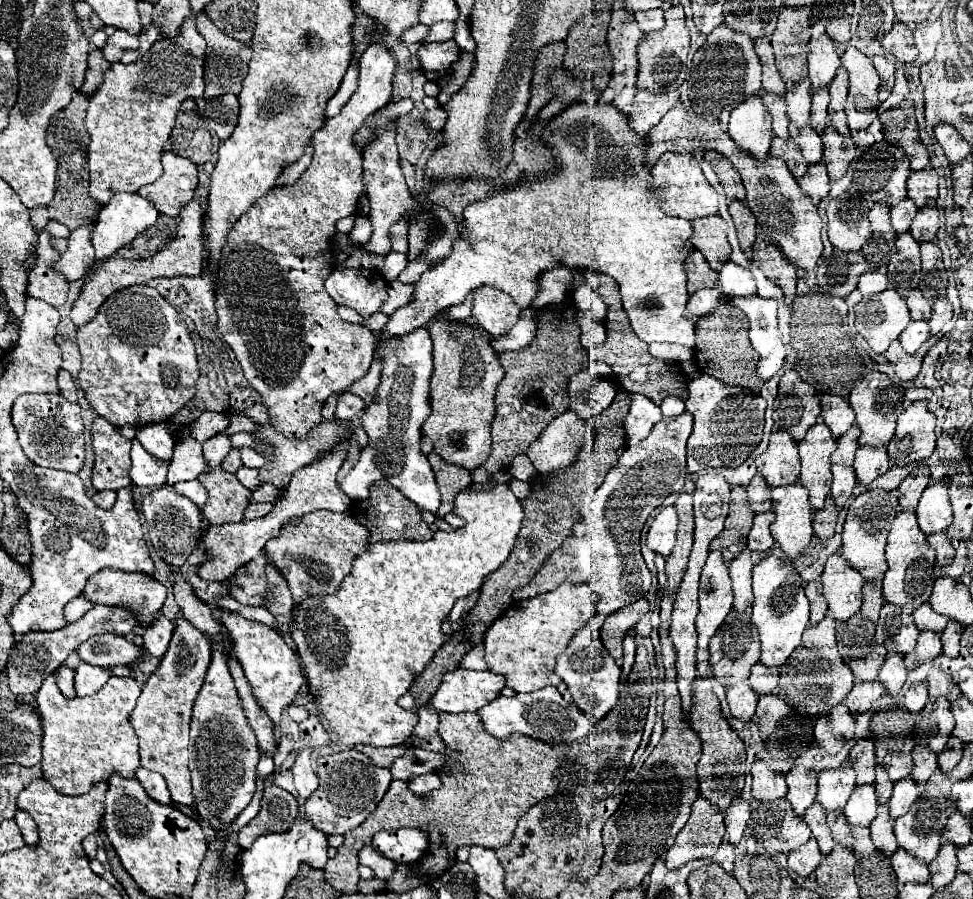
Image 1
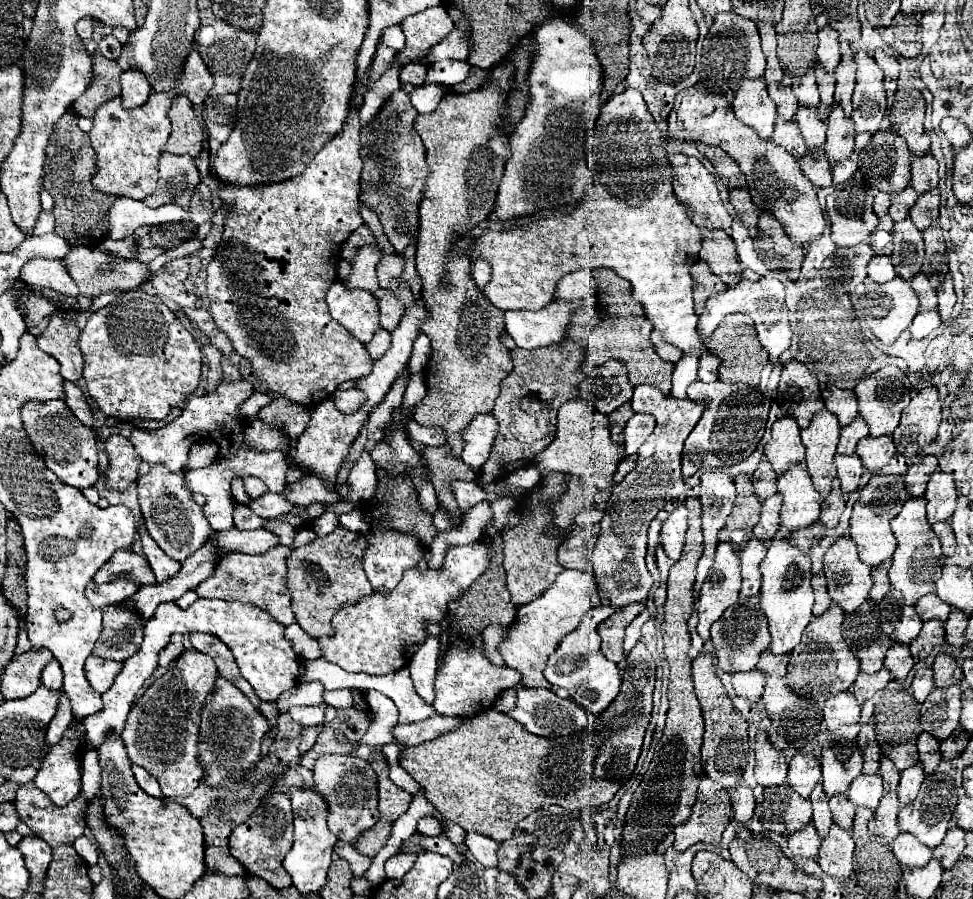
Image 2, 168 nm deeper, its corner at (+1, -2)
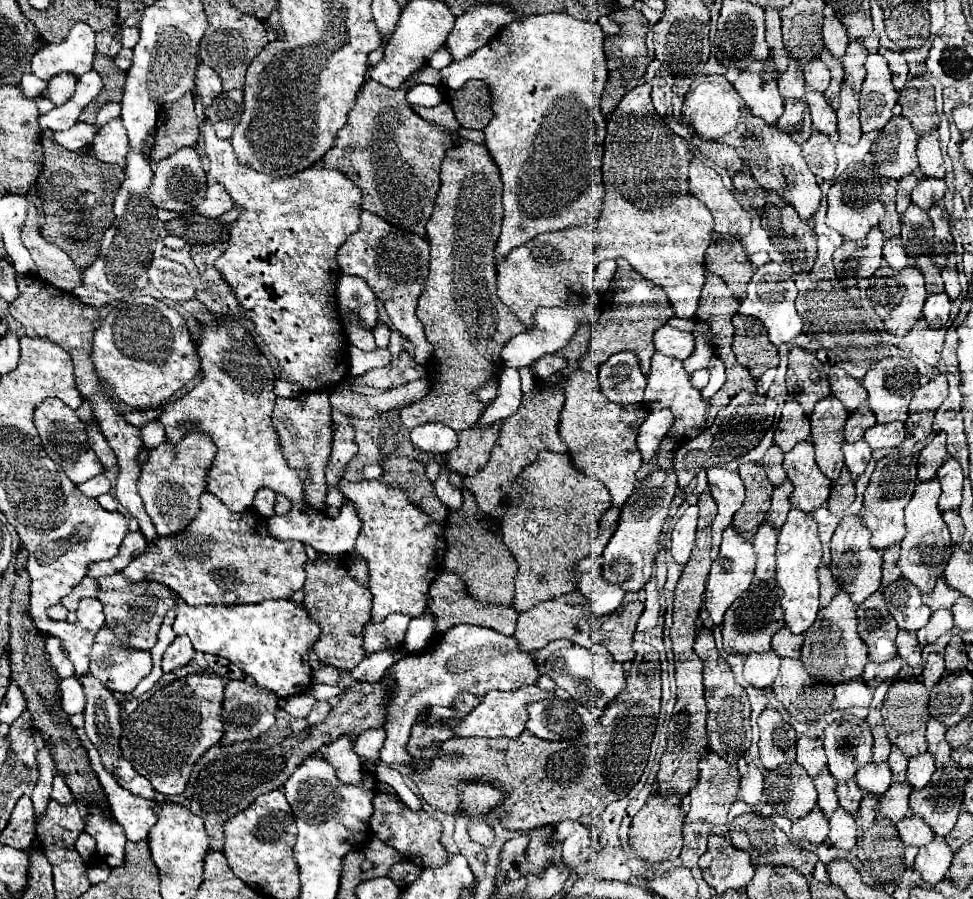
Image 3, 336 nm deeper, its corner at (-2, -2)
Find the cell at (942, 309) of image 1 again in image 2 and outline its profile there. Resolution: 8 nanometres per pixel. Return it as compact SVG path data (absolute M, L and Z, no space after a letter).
M946 276L944 282L938 286L938 310L940 310L942 320L948 320L950 318L952 308L954 308L956 302L957 296L954 284L952 284L952 278Z

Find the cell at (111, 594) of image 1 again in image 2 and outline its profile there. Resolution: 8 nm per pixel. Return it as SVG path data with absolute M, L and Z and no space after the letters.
M122 548L120 552L116 552L94 576L96 584L104 584L104 582L112 582L118 576L126 576L134 582L140 584L156 584L154 572L148 564L148 560L140 554L136 554L134 550L126 550Z

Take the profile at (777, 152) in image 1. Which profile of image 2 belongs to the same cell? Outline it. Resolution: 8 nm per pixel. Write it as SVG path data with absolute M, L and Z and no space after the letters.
M776 118L772 140L778 146L784 146L796 160L800 160L806 154L806 144L804 144L804 138L800 136L800 128L794 118L792 120Z

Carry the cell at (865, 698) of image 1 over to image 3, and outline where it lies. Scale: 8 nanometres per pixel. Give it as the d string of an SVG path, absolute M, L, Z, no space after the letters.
M893 658L893 660L889 660L889 662L885 662L885 664L867 662L867 666L865 666L865 670L863 670L863 682L865 682L871 690L875 690L881 682L893 678L893 676L901 670L901 666L903 666L903 662L901 662L899 658Z

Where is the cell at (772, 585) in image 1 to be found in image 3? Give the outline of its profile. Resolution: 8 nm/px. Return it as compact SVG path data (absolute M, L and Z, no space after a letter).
M791 508L777 542L777 584L783 590L781 608L785 628L791 634L807 632L819 612L819 582L817 582L817 566L821 562L821 542L817 538L817 524L809 514Z

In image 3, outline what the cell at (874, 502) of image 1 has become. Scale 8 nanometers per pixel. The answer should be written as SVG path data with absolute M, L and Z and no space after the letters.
M893 450L889 456L877 462L875 472L871 474L871 480L865 488L863 508L861 508L861 514L863 514L861 518L863 518L863 524L871 530L871 546L875 550L883 550L903 540L905 536L903 508L911 500L915 484L917 484L917 454Z

